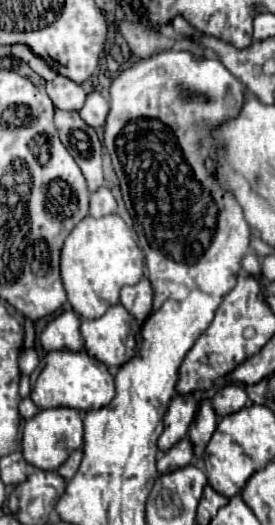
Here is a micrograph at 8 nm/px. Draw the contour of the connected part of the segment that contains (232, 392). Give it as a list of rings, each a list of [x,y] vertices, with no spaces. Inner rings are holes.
[[[226,384],[224,388],[220,388],[214,396],[212,396],[212,406],[216,410],[216,414],[220,418],[232,414],[232,412],[238,412],[246,406],[246,400],[248,400],[248,394],[242,386],[238,384]]]

